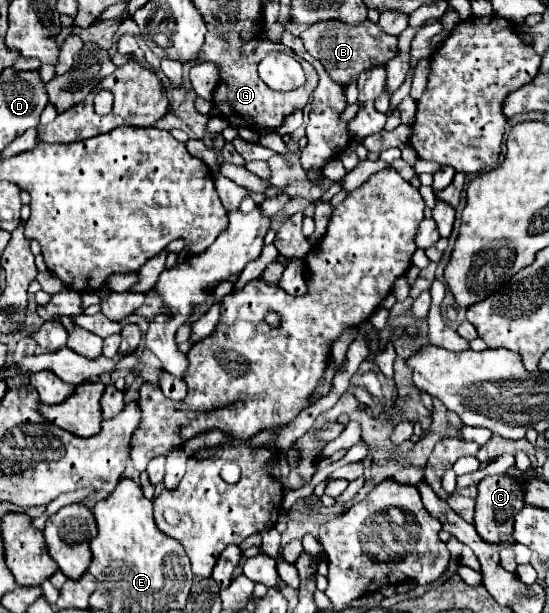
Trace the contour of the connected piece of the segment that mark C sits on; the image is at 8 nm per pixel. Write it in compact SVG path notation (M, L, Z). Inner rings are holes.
M509 475L487 477L479 483L475 505L475 529L487 543L513 543L513 517L523 507L523 481Z

